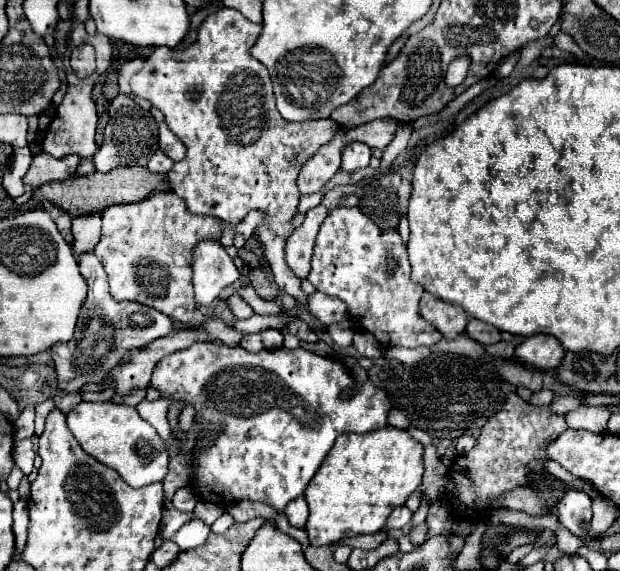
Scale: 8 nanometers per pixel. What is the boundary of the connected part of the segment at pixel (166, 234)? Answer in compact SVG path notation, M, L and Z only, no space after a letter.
M153 191L139 203L111 205L103 211L103 231L95 255L109 275L115 301L143 303L189 327L197 309L191 283L191 247L207 237L221 237L221 225L215 217L187 211L173 191Z

